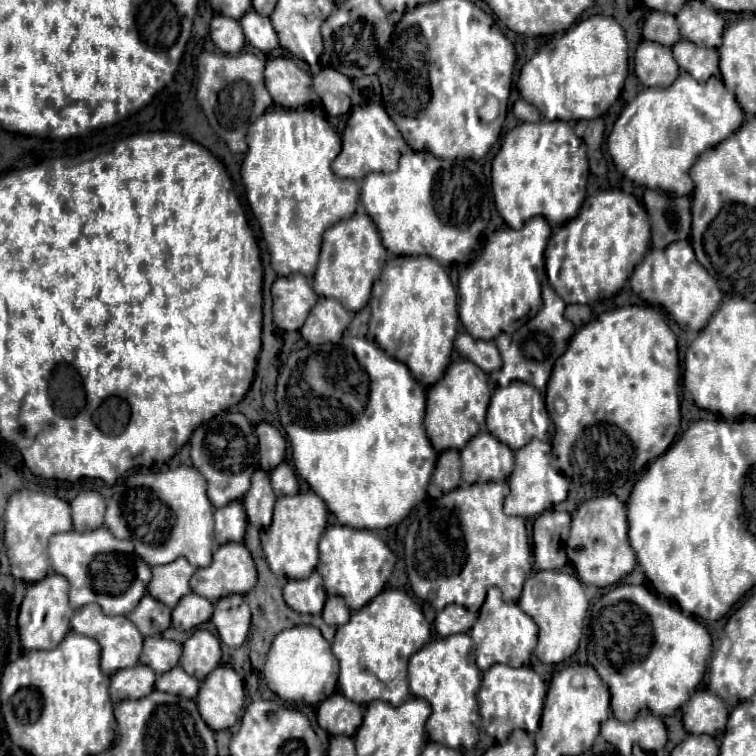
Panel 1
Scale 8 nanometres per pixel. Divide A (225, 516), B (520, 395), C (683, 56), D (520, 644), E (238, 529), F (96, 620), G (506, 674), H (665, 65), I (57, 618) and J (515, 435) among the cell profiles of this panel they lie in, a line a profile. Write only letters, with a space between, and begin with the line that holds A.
A E
B J
C
D
F
G
H
I

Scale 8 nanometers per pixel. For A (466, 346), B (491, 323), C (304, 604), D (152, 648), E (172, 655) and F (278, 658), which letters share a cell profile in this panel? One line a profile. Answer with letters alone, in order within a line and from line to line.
A
B
C
D E
F

